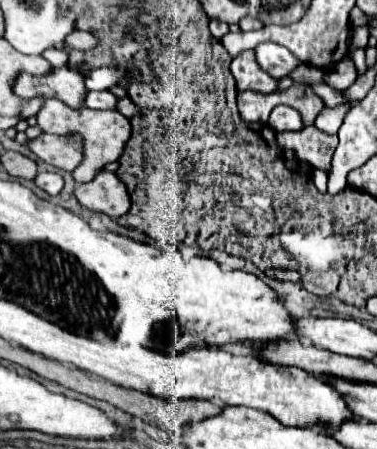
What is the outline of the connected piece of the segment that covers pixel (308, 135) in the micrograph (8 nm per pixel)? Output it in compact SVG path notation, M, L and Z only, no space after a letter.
M307 126L295 134L281 132L281 134L277 134L277 140L283 150L289 150L289 148L295 150L299 162L307 162L309 166L329 174L331 158L333 158L335 146L337 146L335 134L323 134L315 126Z

